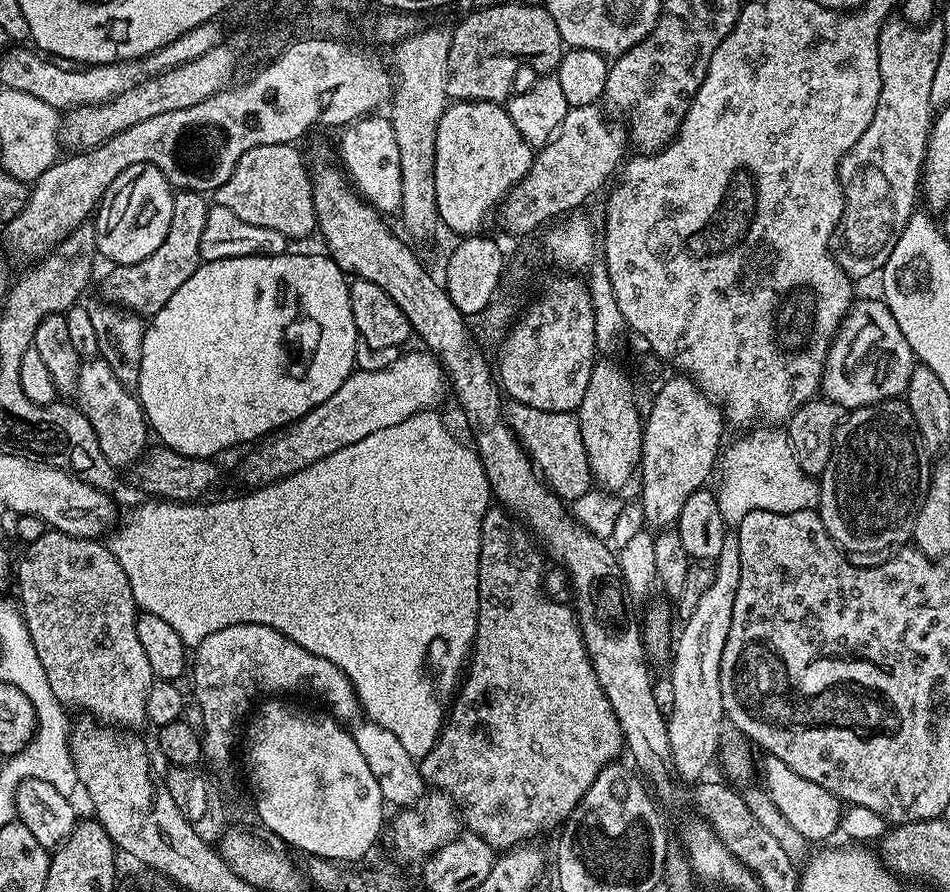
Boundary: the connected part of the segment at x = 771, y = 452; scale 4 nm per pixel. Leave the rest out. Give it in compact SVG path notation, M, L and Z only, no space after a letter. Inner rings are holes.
M764 426L761 432L740 440L723 449L722 459L718 464L718 476L721 476L720 488L715 489L716 501L720 503L720 509L725 521L729 525L739 525L746 514L752 510L770 510L771 512L797 512L807 508L815 509L820 503L820 485L813 477L806 476L803 469L796 461L796 455L792 444L788 440L787 431L776 426Z

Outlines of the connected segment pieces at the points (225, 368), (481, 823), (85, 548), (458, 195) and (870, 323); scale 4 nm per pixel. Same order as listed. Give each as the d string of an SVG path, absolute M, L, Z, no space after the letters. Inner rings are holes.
M327 254L292 255L247 256L201 263L200 268L194 270L194 274L186 278L186 282L182 282L182 287L176 291L174 298L170 298L170 302L166 302L166 306L162 306L162 310L158 310L158 314L151 317L150 323L144 329L138 399L151 431L160 435L159 443L163 447L173 448L175 452L187 456L212 458L215 457L215 452L224 452L235 444L251 445L277 430L287 429L310 410L326 402L326 398L330 398L330 394L334 394L334 390L338 390L338 386L342 386L342 382L346 382L346 378L356 368L354 335L357 331L354 314L350 310L349 277Z
M503 506L489 507L487 514L482 518L480 569L478 570L480 605L476 619L476 638L472 641L470 649L470 663L467 665L466 675L459 685L458 695L447 713L446 723L440 736L436 739L436 745L432 747L430 754L426 754L419 761L420 772L425 781L433 789L451 797L459 812L463 827L486 841L493 850L515 848L536 838L532 836L546 831L547 828L554 827L553 829L555 829L557 826L563 825L565 818L571 814L574 806L578 806L578 802L586 794L586 790L590 790L594 778L598 778L601 770L619 757L616 756L619 752L625 751L624 735L618 726L618 718L594 674L594 666L588 657L588 651L584 645L584 635L580 629L580 622L576 619L575 611L568 604L559 604L545 595L546 564L544 564L543 555L545 556L545 553L538 547L532 533L507 508Z
M45 530L42 538L38 542L27 545L23 549L24 557L21 558L20 564L14 568L14 588L20 591L18 597L18 607L24 613L24 621L28 627L30 638L34 642L34 650L38 654L38 662L42 662L42 670L46 672L46 678L50 682L50 690L54 690L54 698L64 705L65 709L81 708L84 712L89 712L89 717L97 718L108 726L119 726L124 730L140 730L143 724L146 724L148 715L146 714L146 702L148 701L148 691L154 683L154 675L150 668L150 661L146 658L146 653L142 650L142 645L138 642L138 631L135 629L138 609L136 599L130 590L130 582L126 578L126 572L122 566L118 566L118 560L108 548L107 543L101 542L96 538L86 536L71 536L65 532L55 530Z
M457 100L449 103L444 109L442 118L436 123L436 161L434 162L434 194L436 195L436 205L438 206L438 214L440 215L440 224L448 227L450 231L457 232L457 237L467 238L469 236L481 235L485 230L484 227L492 220L492 211L499 209L507 198L509 192L519 184L530 169L532 169L532 161L534 159L534 149L526 142L526 138L522 138L522 134L518 134L518 126L514 126L514 122L510 118L507 107L501 106L499 103L490 100Z
M883 299L864 300L855 305L846 317L847 323L856 324L856 337L852 349L845 356L829 355L822 392L829 400L841 404L845 410L865 408L880 404L883 400L895 400L908 391L908 383L914 367L910 342L898 330L894 314L890 314Z

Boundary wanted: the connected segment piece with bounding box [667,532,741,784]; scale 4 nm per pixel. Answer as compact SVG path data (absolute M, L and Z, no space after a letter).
M725 533L722 551L712 568L714 578L706 589L701 589L696 610L685 619L686 627L680 634L677 648L675 645L668 683L674 696L674 710L667 719L673 771L682 782L684 780L691 784L702 778L700 776L707 770L715 754L717 757L721 747L722 726L726 722L722 706L721 660L726 637L732 629L734 597L741 574L741 551L735 533Z

